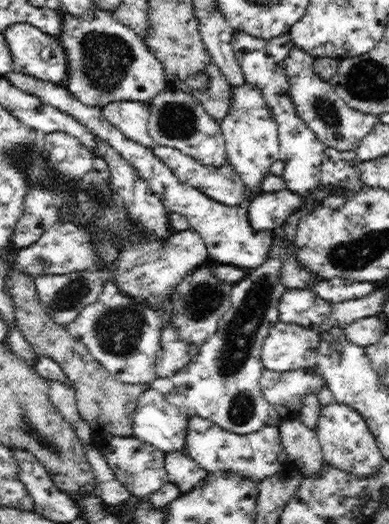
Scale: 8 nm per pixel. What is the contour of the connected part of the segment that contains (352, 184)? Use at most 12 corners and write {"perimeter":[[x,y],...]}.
{"perimeter":[[326,148],[321,182],[345,195],[322,206],[338,209],[362,189],[355,152]]}

